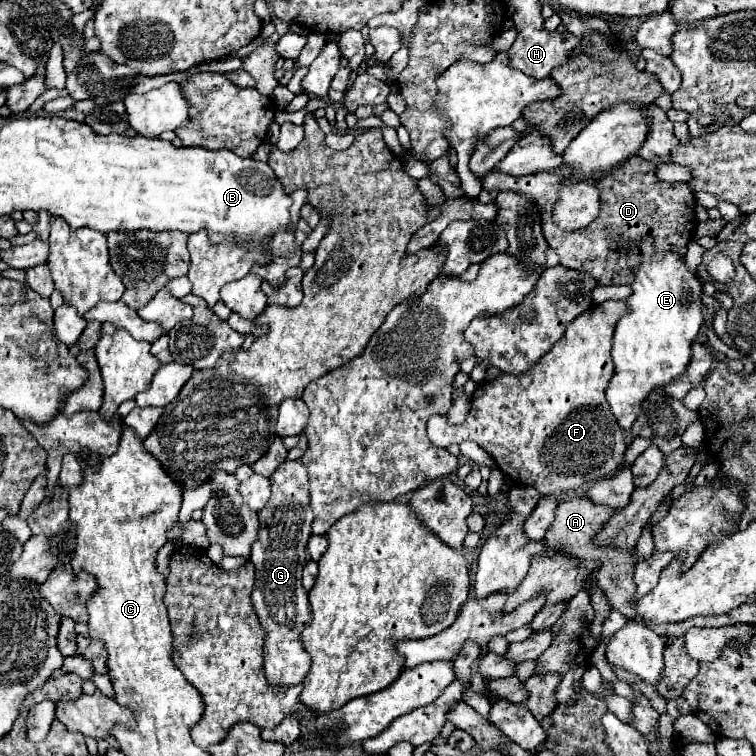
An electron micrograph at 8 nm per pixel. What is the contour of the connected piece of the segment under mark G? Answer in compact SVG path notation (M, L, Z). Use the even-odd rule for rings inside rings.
M301 459L285 461L269 477L271 499L259 511L259 537L251 549L251 561L255 565L255 589L253 589L253 609L259 617L261 627L267 631L263 659L265 677L269 685L289 687L303 683L311 667L311 657L303 649L299 639L301 631L311 621L311 609L307 601L307 591L301 585L301 569L311 559L307 551L307 541L311 535L313 511L309 507L309 479Z

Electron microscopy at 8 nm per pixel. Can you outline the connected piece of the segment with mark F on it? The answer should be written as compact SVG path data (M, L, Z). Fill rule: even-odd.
M605 301L591 307L581 317L569 321L563 339L559 339L527 373L501 373L493 381L479 383L471 395L471 411L463 423L453 425L445 415L433 415L427 421L427 435L433 445L449 447L453 443L475 441L483 447L513 485L535 487L541 495L561 495L581 491L585 485L613 473L625 455L623 429L609 411L605 389L615 373L611 359L611 341L617 319L625 313L625 303Z

